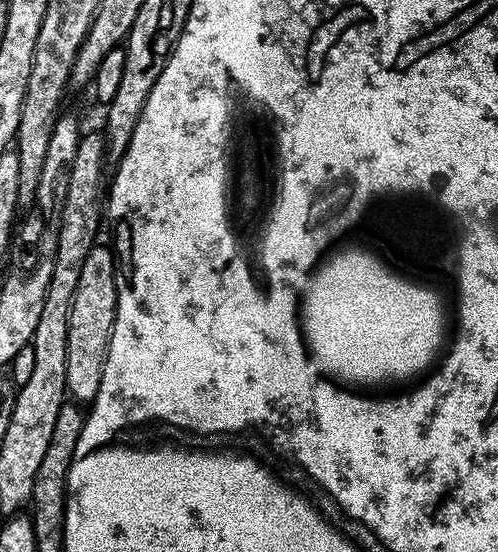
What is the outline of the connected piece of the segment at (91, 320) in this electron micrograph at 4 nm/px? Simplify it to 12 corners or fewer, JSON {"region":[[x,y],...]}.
{"region":[[94,246],[67,318],[65,391],[99,394],[117,317],[117,262]]}

